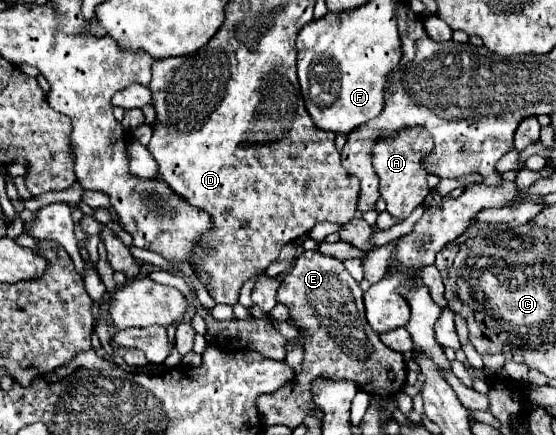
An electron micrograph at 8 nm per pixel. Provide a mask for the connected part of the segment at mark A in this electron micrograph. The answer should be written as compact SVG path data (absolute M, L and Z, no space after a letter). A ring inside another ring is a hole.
M416 129L416 131L402 131L394 137L382 137L378 145L374 145L374 171L380 177L380 197L386 201L386 211L394 219L406 219L420 203L424 203L424 197L430 193L430 187L426 183L426 169L422 169L422 157L430 153L434 147L434 141L428 131Z

